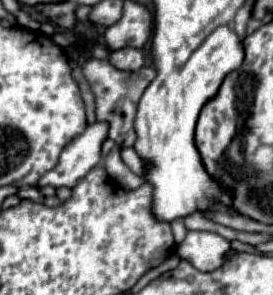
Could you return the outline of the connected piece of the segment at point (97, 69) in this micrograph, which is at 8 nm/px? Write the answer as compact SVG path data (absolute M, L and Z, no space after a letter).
M88 58L82 64L82 74L86 76L94 98L96 98L96 118L104 120L110 124L110 140L114 140L120 146L132 146L134 144L134 116L136 116L136 106L146 90L146 86L154 80L156 70L152 66L144 66L136 72L124 72L114 68L108 60L96 60Z

